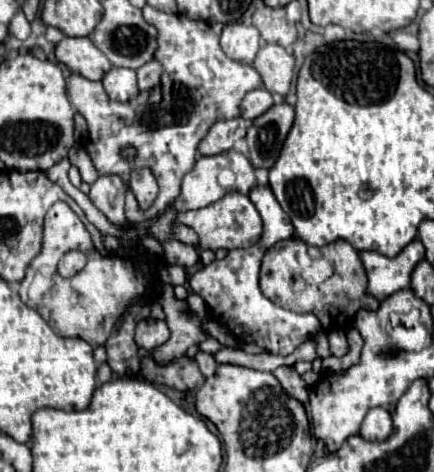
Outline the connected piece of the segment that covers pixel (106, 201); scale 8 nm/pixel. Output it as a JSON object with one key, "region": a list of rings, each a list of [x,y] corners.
{"region":[[[102,176],[90,186],[88,198],[116,226],[126,230],[124,184],[118,176]]]}

